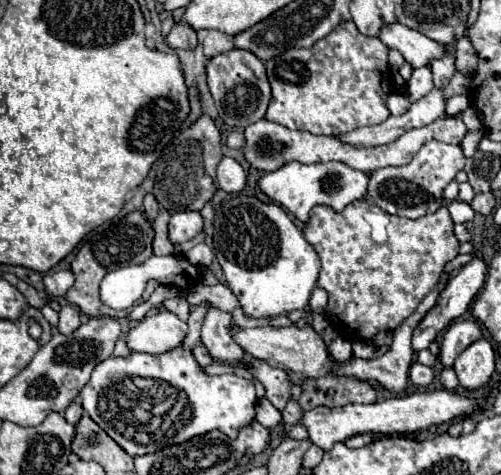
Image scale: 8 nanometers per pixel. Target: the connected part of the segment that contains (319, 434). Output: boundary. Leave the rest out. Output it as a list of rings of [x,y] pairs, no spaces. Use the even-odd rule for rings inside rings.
[[[436,390],[436,392],[424,392],[424,394],[406,394],[388,398],[384,402],[374,404],[346,404],[342,408],[312,408],[310,412],[304,412],[300,418],[300,424],[308,430],[310,440],[320,446],[322,450],[330,450],[336,442],[344,442],[350,436],[356,434],[386,434],[386,436],[398,436],[398,434],[414,434],[428,426],[438,426],[442,422],[450,422],[452,418],[460,414],[474,414],[480,412],[480,402],[460,396],[452,390]]]

